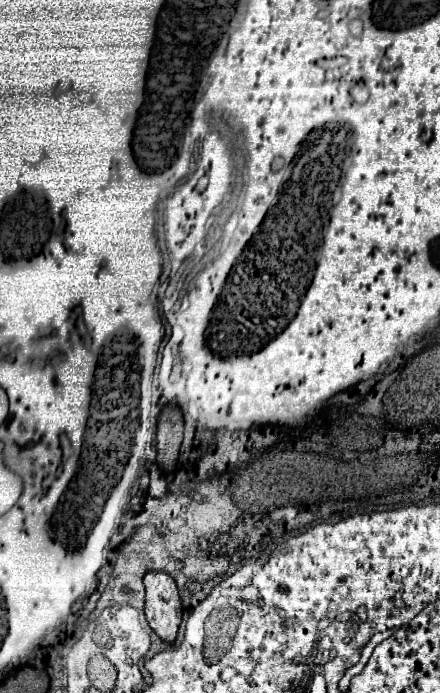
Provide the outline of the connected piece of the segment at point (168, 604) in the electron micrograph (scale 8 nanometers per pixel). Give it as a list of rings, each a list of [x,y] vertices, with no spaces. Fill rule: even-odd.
[[[150,570],[144,576],[146,586],[146,620],[150,628],[168,644],[174,644],[182,620],[182,602],[176,582],[170,574]]]

